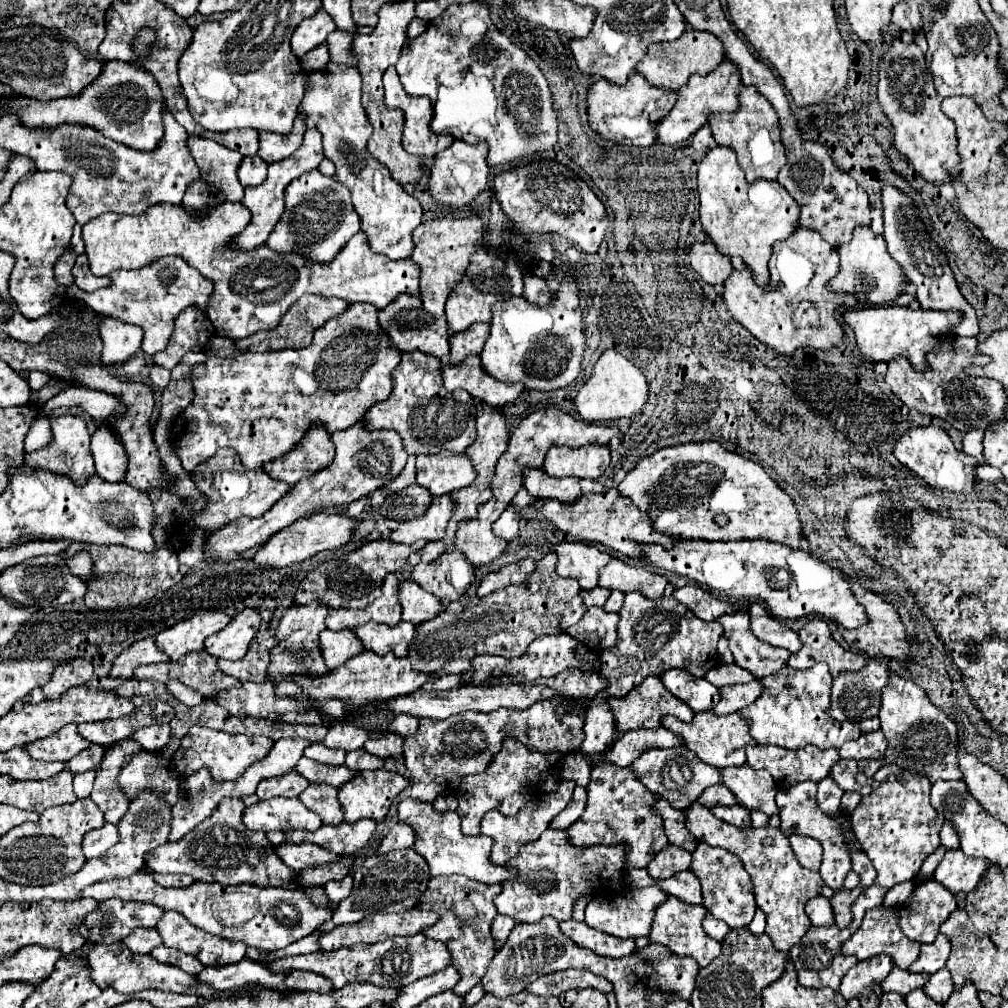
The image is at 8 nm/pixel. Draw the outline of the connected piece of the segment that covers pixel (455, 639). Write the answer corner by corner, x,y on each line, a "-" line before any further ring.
547,553
521,585
499,589
481,599
461,597
457,601
443,601
443,613
439,613
439,617
415,627
415,637
407,653
413,669
427,675
439,675
449,661
471,659
481,653
513,659
521,657
529,643
539,635
565,633
565,629
583,617
587,607
579,597
579,583
575,579
559,577
555,565
555,553

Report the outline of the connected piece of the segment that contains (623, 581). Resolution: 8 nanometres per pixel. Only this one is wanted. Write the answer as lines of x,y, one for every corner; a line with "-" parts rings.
611,559
607,567
599,571
599,585
605,589
617,589
623,593
637,591
649,599
663,597
667,579
657,571
645,567
633,567
619,559

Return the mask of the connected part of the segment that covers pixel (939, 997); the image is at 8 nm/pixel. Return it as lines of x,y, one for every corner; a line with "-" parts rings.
939,969
935,975
931,975
931,979
927,981
927,985
923,987
923,991
937,1003
945,1003
949,999
949,995
953,993
953,977
947,969

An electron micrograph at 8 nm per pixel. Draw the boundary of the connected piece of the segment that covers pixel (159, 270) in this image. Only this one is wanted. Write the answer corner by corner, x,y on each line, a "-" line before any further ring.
161,257
159,261
153,261
151,265
145,265
143,269
119,271
119,273
111,273
109,277
111,277
111,285
107,289
85,293
83,289
75,287
75,283
71,283
65,287
65,295
81,301
83,305
87,305
89,309
101,315
105,313
119,321
139,325
145,331
143,351
147,355
153,355
165,349
173,333
173,321
187,305
199,305
201,309
207,309
207,299
213,287
211,281
205,279
197,269
187,265
183,257

